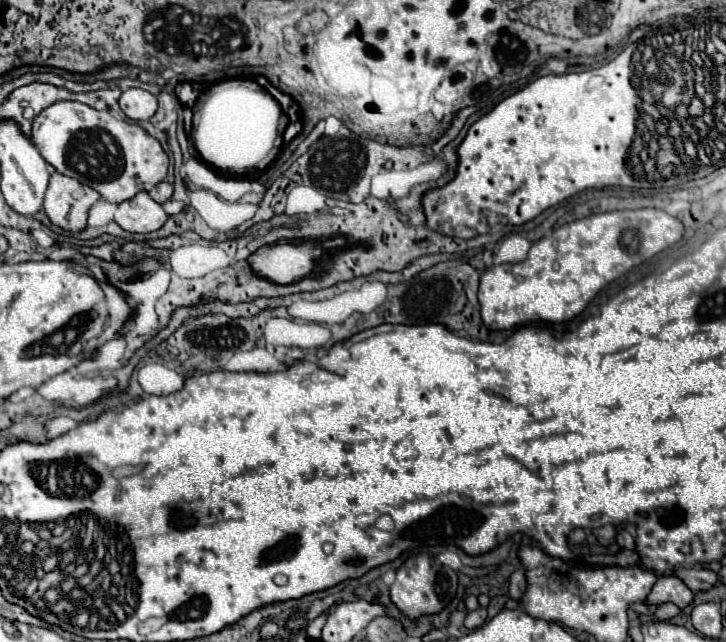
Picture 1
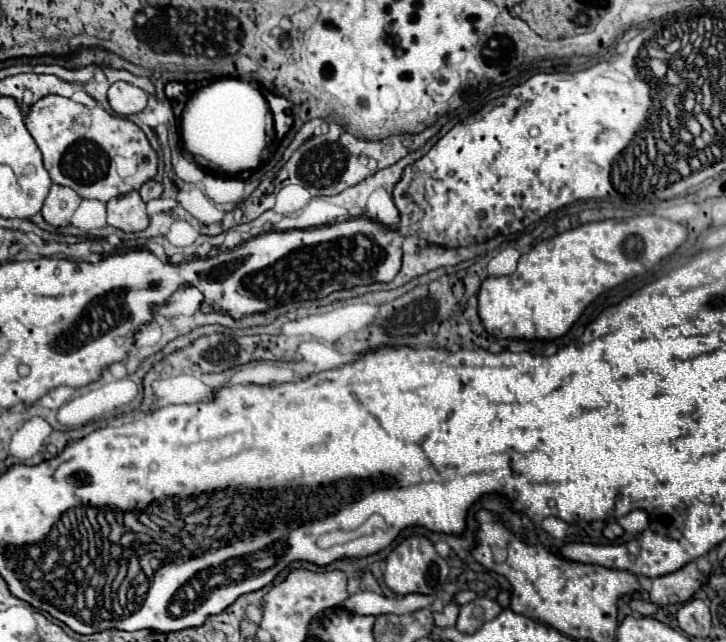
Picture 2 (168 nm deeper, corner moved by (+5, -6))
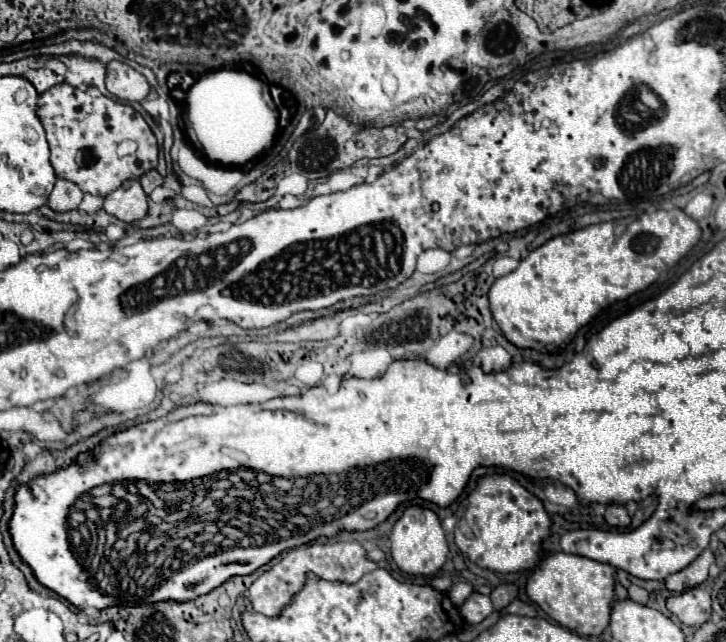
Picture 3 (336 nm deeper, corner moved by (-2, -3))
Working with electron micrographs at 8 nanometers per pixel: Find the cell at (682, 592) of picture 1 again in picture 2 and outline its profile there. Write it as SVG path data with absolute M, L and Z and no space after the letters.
M689 562L677 572L659 576L653 580L651 600L655 604L683 604L687 602L703 584L703 574L695 562Z

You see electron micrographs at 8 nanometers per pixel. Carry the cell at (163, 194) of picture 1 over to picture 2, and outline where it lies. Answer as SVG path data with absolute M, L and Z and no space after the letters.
M147 180L147 182L141 186L141 190L139 190L143 202L149 202L149 200L153 200L153 198L159 198L161 192L163 192L163 188L161 188L161 184L155 182L155 180Z

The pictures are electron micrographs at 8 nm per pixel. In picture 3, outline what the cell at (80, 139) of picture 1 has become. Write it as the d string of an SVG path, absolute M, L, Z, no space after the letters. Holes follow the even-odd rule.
M60 83L38 97L36 115L44 125L50 143L50 161L60 179L76 183L84 193L106 197L124 181L138 181L148 169L158 165L158 143L144 117L130 105L110 97L90 97L68 83ZM122 141L138 143L134 155L118 157L116 145Z

